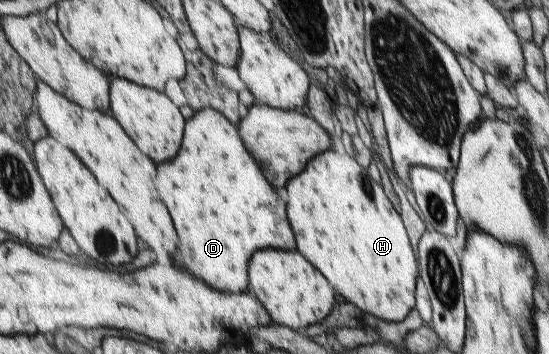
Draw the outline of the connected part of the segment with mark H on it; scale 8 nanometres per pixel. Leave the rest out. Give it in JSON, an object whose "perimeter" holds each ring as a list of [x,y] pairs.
{"perimeter":[[[329,149],[310,160],[306,170],[287,183],[283,194],[287,203],[288,222],[295,233],[297,251],[304,255],[305,259],[308,259],[313,267],[316,267],[325,276],[331,287],[339,295],[343,295],[347,302],[357,305],[359,309],[376,318],[388,322],[403,322],[416,307],[416,281],[422,279],[421,271],[419,271],[421,254],[417,255],[417,243],[413,243],[413,235],[409,235],[409,223],[405,223],[405,215],[401,215],[399,207],[395,207],[393,199],[389,199],[389,191],[385,191],[385,187],[381,187],[375,182],[369,176],[369,171],[359,165],[355,158],[353,159],[347,152],[345,155],[341,155],[333,149]]]}

